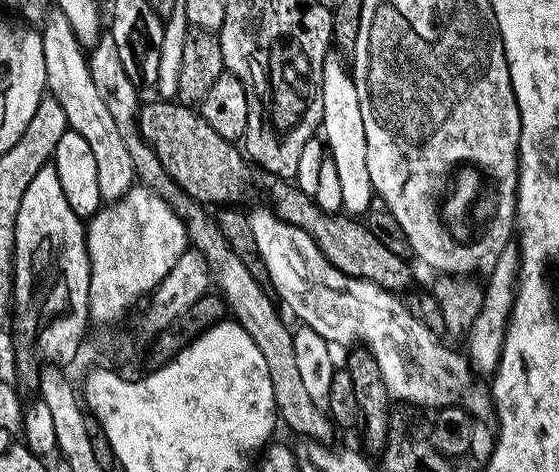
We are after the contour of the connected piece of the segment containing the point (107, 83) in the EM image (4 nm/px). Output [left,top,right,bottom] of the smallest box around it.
[88,34,336,441]

